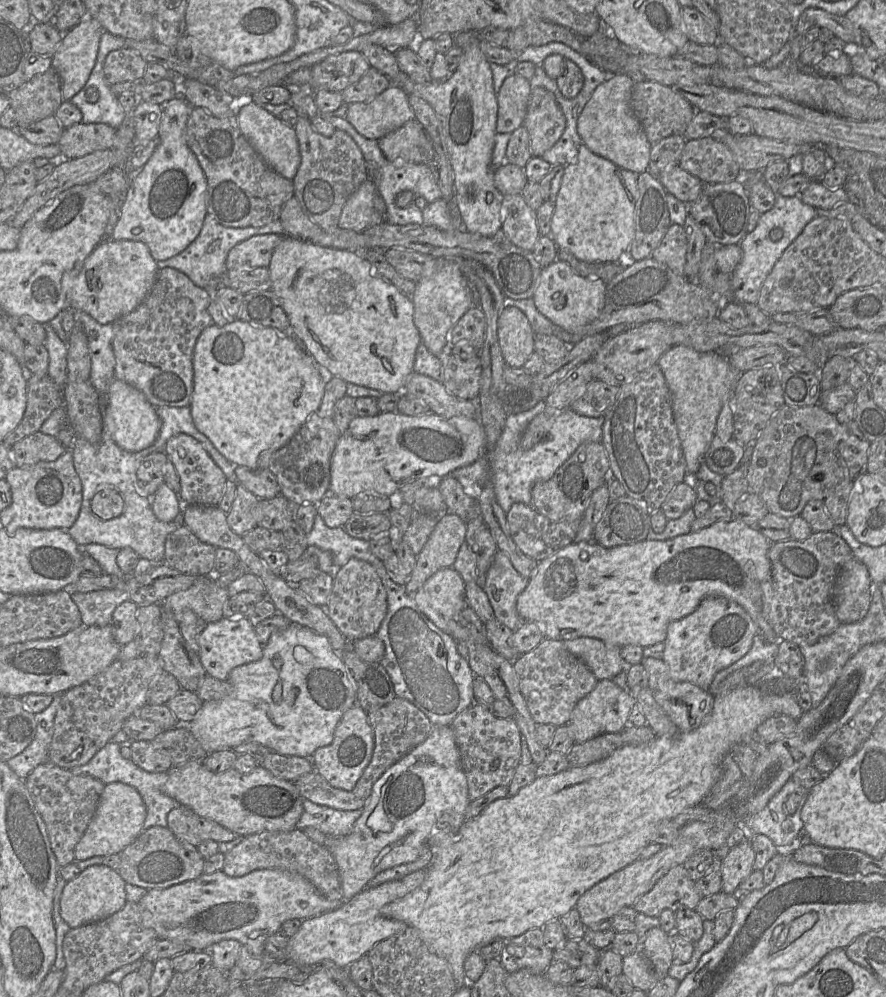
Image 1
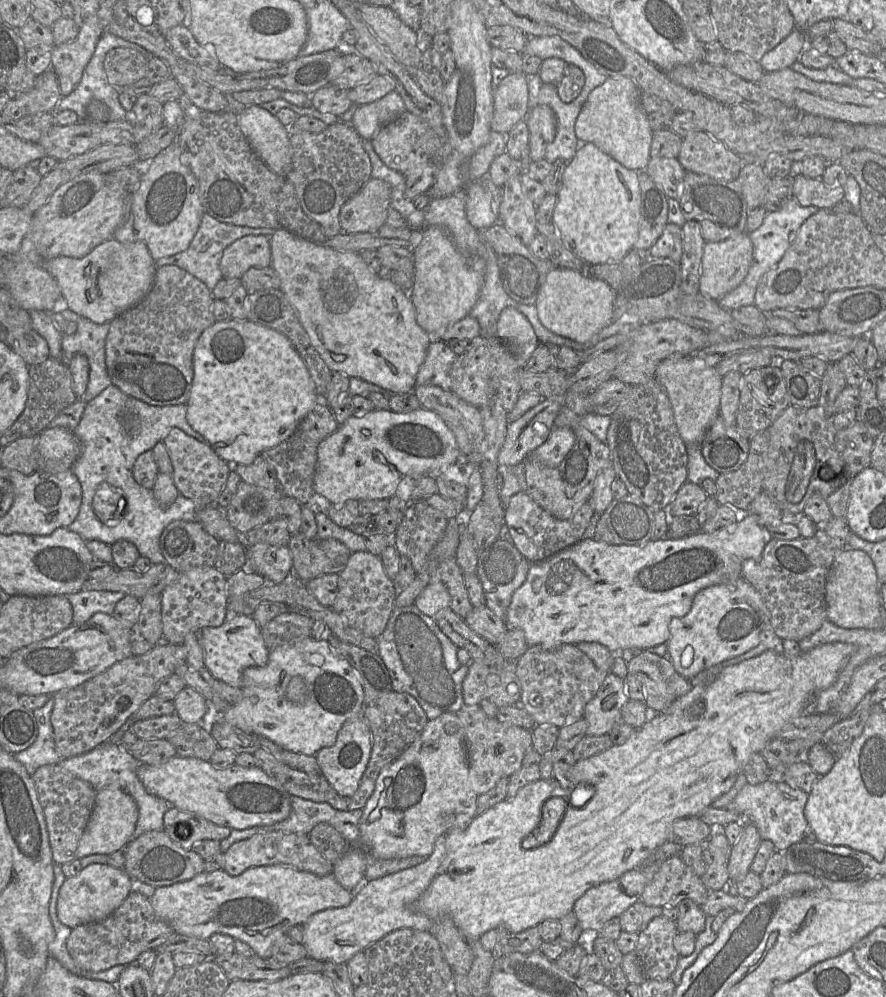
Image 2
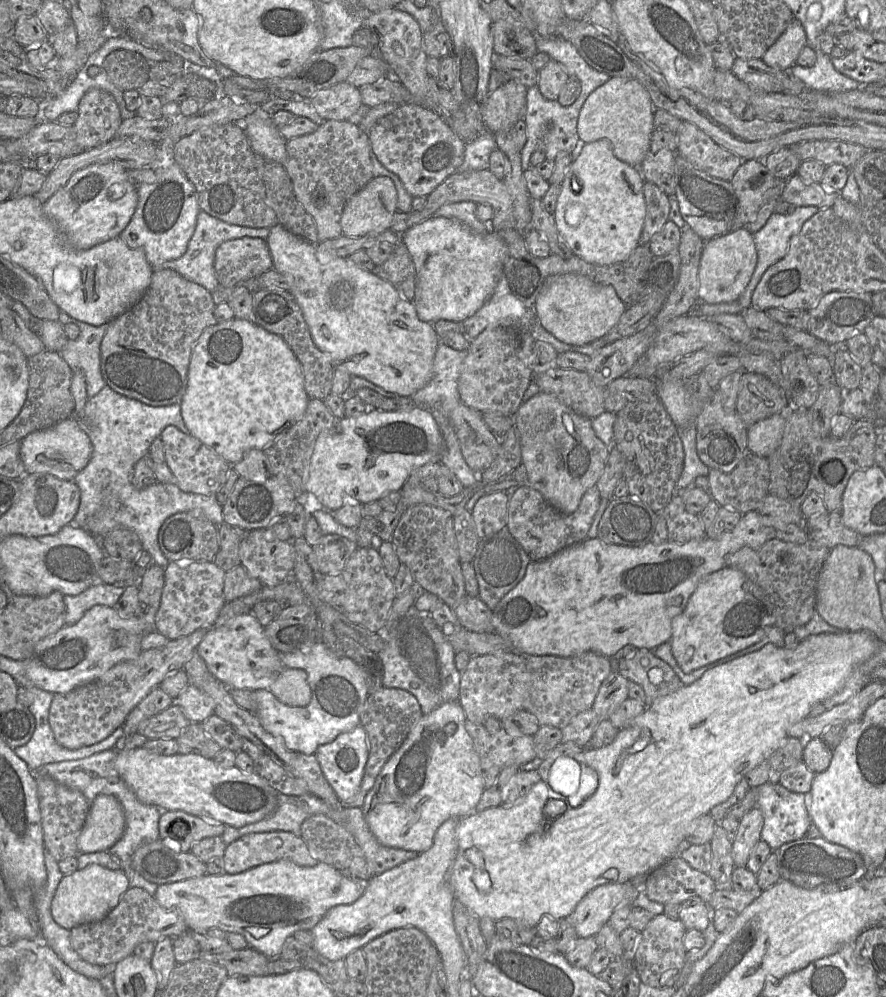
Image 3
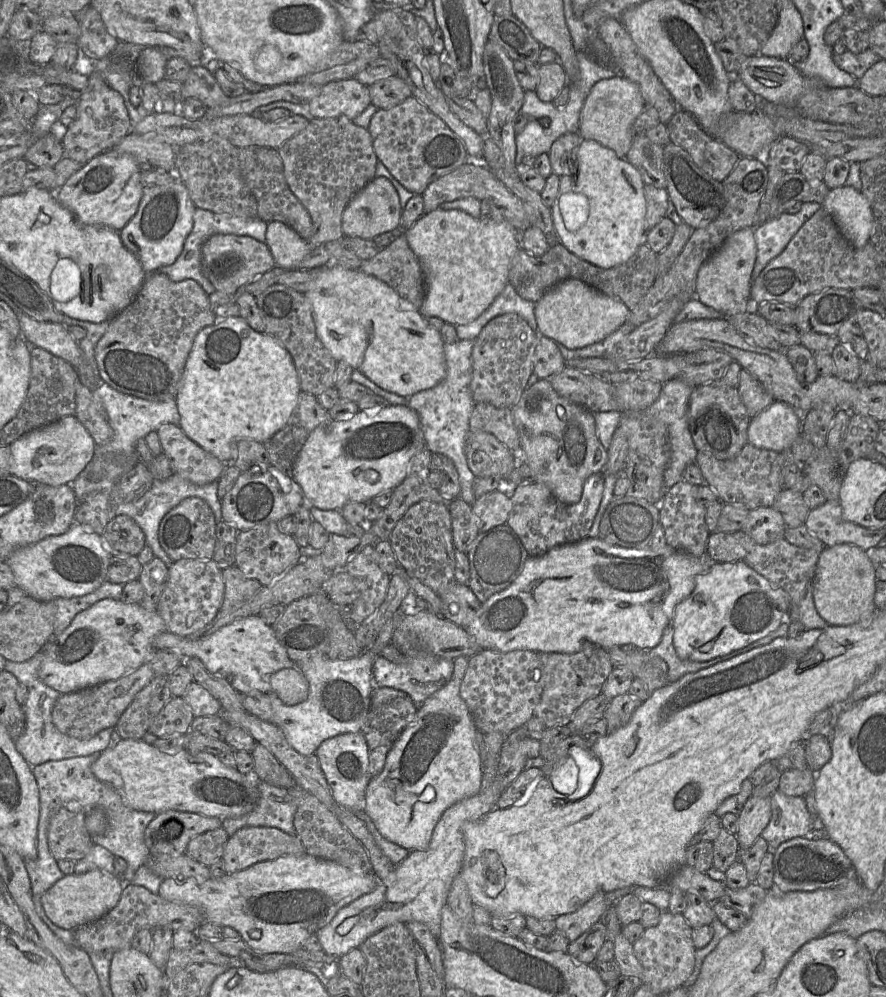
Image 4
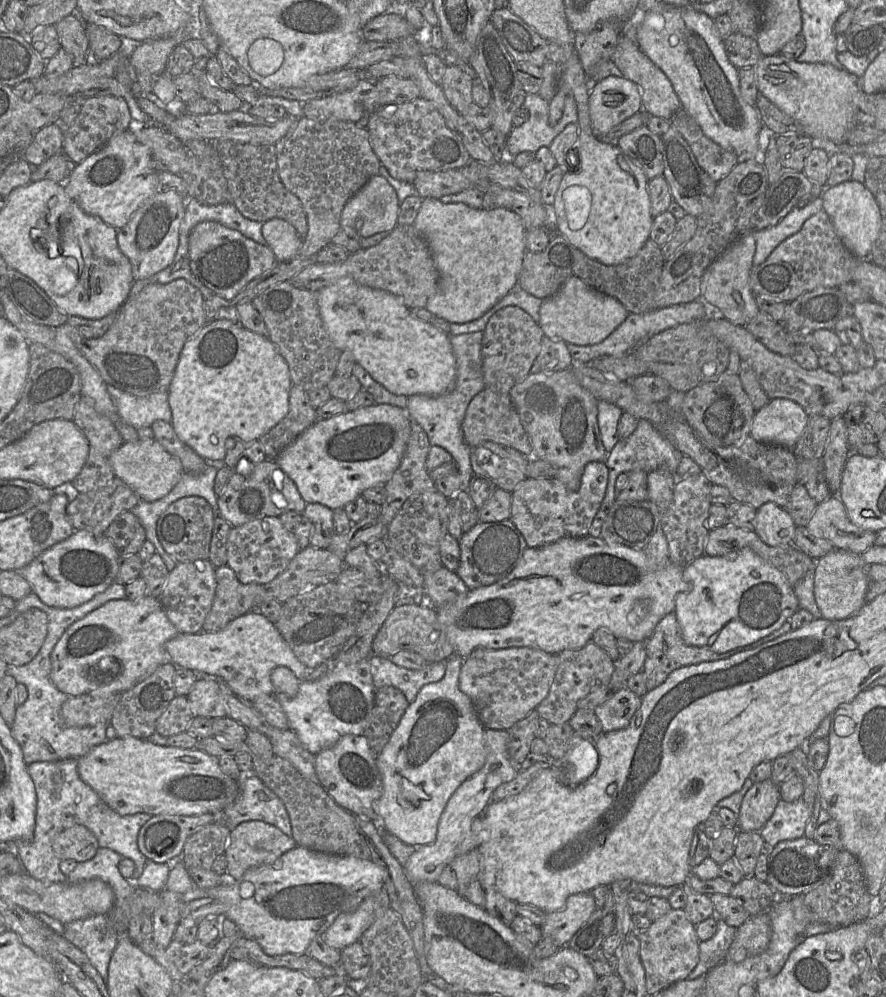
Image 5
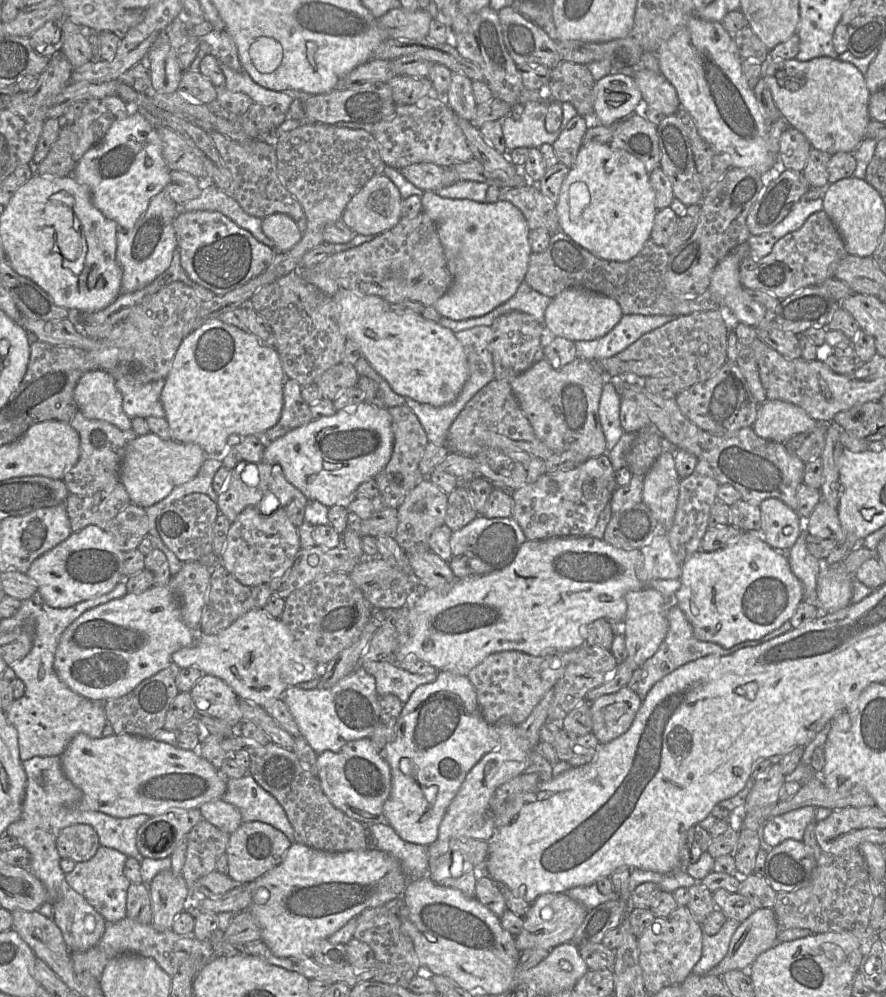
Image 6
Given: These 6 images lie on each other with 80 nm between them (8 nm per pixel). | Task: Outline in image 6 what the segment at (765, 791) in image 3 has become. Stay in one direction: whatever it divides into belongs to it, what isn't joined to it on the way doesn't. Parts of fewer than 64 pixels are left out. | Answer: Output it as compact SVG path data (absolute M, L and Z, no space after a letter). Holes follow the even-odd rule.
M804 806L770 818L760 830L760 840L775 847L784 840L802 841L807 825L815 820L816 807Z

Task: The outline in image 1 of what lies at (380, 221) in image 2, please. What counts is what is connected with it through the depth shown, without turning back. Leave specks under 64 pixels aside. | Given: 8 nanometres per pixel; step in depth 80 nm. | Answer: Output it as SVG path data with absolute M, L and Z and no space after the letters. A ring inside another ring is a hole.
M371 179L365 180L347 199L339 218L338 227L363 232L372 225L382 223L383 217L374 207L377 187Z

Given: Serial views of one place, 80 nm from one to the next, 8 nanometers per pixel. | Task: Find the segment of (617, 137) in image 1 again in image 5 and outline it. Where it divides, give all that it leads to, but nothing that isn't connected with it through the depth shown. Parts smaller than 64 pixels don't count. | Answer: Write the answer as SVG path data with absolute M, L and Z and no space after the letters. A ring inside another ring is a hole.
M607 76L589 94L589 115L595 137L607 134L642 108L640 89L633 81Z

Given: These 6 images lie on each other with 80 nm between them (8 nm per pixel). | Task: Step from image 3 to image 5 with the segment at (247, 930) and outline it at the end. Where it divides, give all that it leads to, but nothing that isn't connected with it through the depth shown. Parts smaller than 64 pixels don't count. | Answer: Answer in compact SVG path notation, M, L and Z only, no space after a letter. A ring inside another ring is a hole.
M297 845L273 863L249 869L239 880L227 878L221 885L209 889L200 889L194 883L180 858L171 865L165 889L182 895L185 904L200 898L212 898L226 904L228 910L223 916L236 924L243 937L255 940L266 954L277 956L304 954L310 942L322 935L340 914L355 910L367 897L384 891L385 880L384 868L372 859L328 854Z

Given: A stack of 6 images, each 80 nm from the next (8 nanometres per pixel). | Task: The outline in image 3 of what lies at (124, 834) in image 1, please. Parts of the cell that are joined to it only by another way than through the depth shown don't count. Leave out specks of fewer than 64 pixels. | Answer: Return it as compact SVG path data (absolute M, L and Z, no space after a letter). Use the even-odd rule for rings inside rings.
M98 795L91 803L78 837L79 854L108 851L122 837L124 829L124 812L117 798Z

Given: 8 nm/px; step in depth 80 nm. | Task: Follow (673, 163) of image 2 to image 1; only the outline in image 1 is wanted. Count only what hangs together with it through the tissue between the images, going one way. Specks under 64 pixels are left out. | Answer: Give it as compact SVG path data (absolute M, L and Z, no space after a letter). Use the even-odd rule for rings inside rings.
M679 164L667 167L658 180L668 193L680 201L691 203L695 201L703 189L703 182L689 172L683 170Z

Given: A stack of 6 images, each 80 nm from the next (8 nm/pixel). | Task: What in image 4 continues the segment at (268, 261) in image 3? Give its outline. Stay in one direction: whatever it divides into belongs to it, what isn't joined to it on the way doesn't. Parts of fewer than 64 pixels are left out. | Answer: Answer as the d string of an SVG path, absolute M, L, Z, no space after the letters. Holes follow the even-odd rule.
M215 234L202 246L201 271L216 291L234 294L237 290L270 271L275 261L268 246L247 236Z

